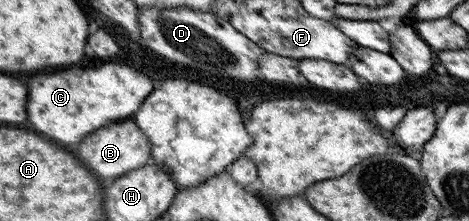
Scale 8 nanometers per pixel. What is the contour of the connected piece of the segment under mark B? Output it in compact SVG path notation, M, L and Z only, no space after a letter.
M129 119L98 128L90 136L84 136L84 140L78 144L78 156L88 166L88 170L96 170L96 176L100 180L114 180L128 171L150 163L150 143L134 120Z

